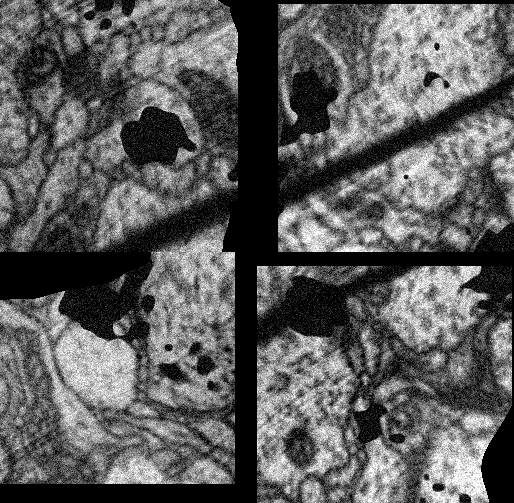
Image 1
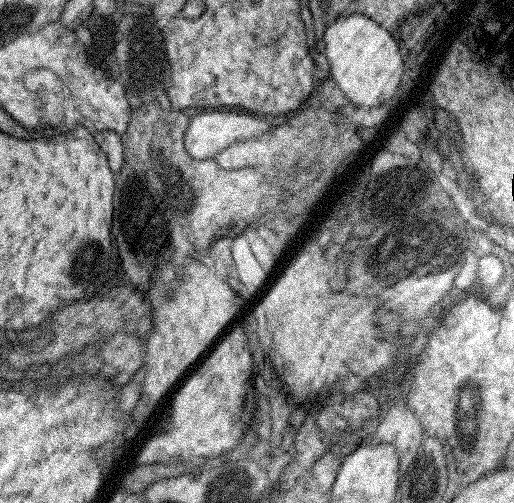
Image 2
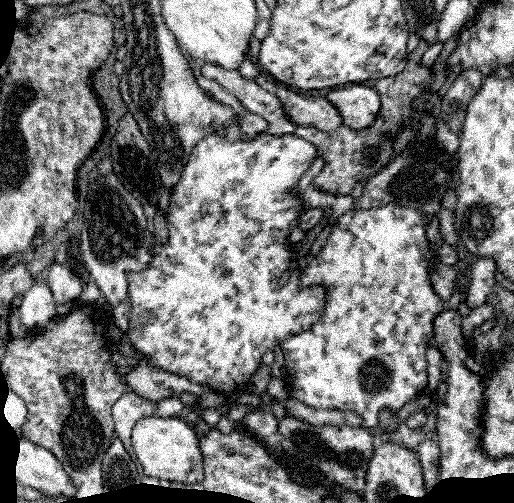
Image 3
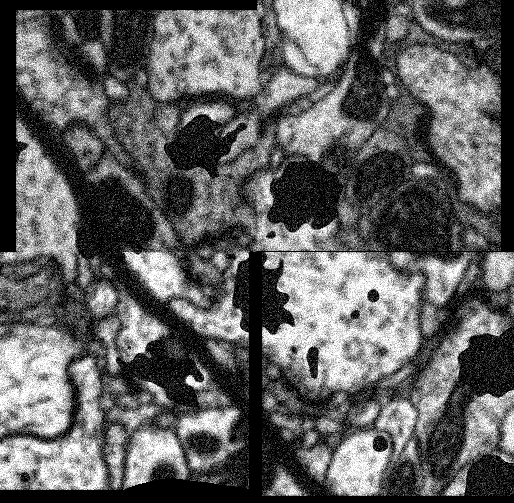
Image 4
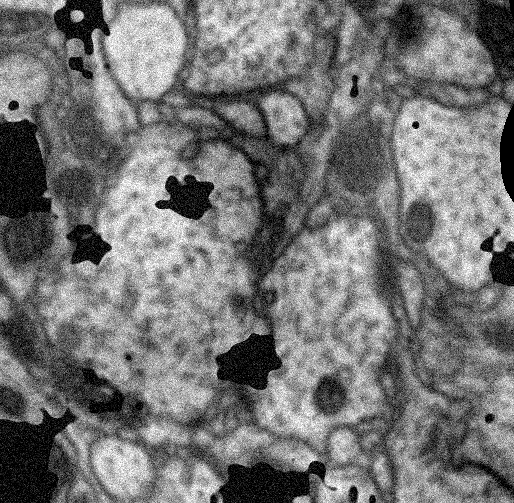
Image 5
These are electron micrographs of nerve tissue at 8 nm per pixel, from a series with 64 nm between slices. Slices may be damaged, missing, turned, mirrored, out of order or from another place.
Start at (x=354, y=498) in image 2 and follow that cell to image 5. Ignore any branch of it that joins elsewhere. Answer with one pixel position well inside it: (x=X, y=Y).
(x=124, y=470)

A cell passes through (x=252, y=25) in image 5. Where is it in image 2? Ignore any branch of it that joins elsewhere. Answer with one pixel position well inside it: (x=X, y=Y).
(x=251, y=51)

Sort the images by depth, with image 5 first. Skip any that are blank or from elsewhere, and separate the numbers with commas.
5, 1, 3, 4, 2

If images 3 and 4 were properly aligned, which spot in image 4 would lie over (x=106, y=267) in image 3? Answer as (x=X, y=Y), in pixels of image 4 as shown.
(x=451, y=256)

